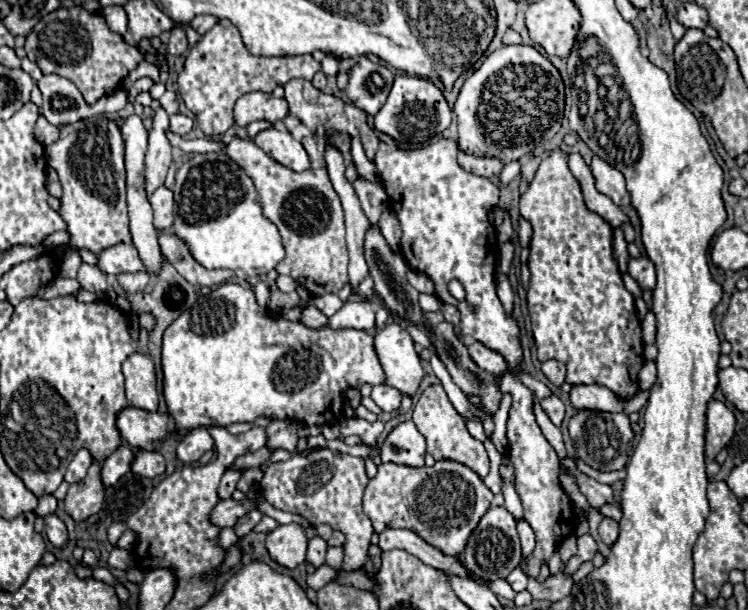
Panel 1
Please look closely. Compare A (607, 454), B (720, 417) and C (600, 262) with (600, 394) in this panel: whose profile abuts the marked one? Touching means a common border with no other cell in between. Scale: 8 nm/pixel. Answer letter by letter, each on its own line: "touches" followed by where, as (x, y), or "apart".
A: touches (599, 410)
B: apart
C: touches (603, 386)

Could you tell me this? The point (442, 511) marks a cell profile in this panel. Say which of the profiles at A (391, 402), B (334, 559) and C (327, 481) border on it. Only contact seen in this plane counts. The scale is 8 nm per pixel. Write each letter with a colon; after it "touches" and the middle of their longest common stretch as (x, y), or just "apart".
A: apart
B: apart
C: touches (363, 509)

